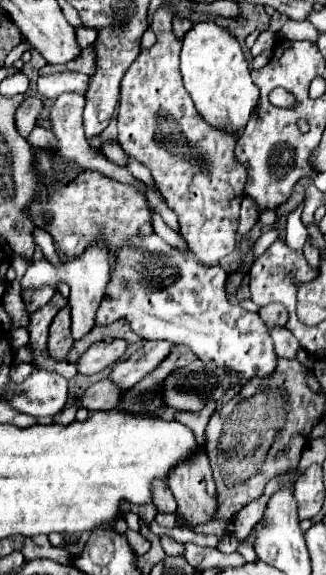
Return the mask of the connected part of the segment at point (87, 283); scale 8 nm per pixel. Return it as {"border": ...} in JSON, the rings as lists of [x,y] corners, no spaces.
{"border":[[[98,241],[84,249],[82,255],[74,257],[72,261],[52,265],[50,261],[34,261],[32,267],[28,267],[26,275],[22,277],[22,287],[30,285],[44,285],[52,281],[64,281],[70,287],[70,311],[72,311],[72,337],[80,339],[94,327],[94,313],[98,311],[98,301],[102,301],[102,293],[106,289],[106,281],[110,279],[110,249],[106,243]]]}

